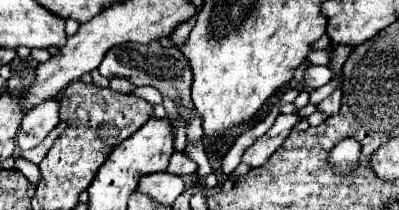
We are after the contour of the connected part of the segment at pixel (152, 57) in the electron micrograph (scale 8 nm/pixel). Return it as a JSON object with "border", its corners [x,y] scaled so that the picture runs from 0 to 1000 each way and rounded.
{"border":[[[376,195],[366,214],[351,214],[351,205],[286,214],[286,233],[276,233],[276,252],[266,252],[266,271],[256,281],[246,338],[266,376],[311,367],[311,376],[326,376],[346,414],[351,405],[376,405],[376,414],[391,414],[406,452],[421,452],[426,471],[456,471],[461,500],[481,538],[481,567],[466,595],[466,652],[471,652],[471,671],[501,671],[511,652],[511,633],[506,633],[506,567],[491,538],[491,519],[481,510],[481,490],[476,490],[481,338],[476,338],[476,310],[471,310],[466,271],[456,271],[456,252],[451,252],[446,224],[426,233],[421,243],[421,271],[416,271],[416,252],[411,252],[411,233],[401,224],[396,195]]]}

